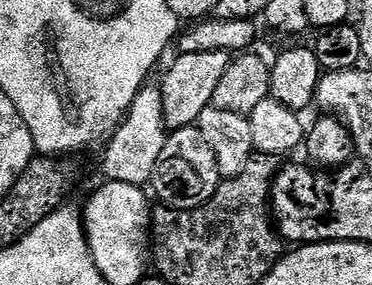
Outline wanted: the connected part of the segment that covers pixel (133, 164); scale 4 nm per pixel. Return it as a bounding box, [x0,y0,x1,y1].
[101,85,166,188]

